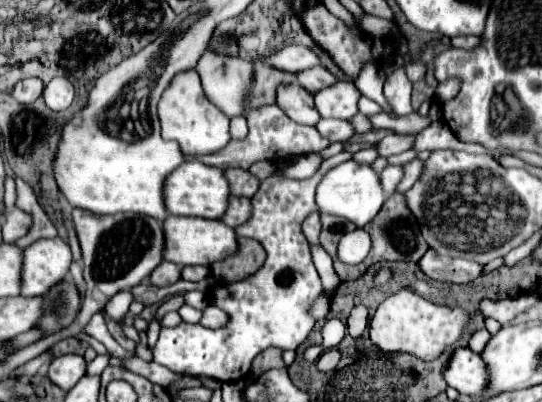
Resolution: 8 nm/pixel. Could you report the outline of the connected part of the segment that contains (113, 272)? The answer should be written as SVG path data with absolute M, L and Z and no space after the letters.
M80 208L72 210L72 220L74 220L76 234L82 248L84 280L88 288L86 288L86 298L78 314L78 320L70 328L64 330L66 336L76 336L92 318L92 314L104 308L110 296L114 296L120 290L130 290L132 286L140 284L144 278L148 278L148 284L160 286L160 288L180 280L180 266L166 260L162 262L164 234L162 234L162 224L158 220L144 214L132 214L132 212L98 216Z

